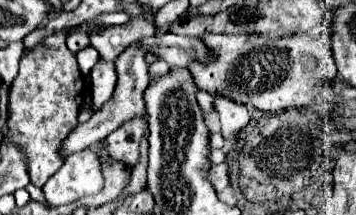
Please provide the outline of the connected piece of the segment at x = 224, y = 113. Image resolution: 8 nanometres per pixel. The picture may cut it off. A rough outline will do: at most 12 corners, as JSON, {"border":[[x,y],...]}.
{"border":[[214,97],[222,135],[234,151],[238,133],[250,123],[248,109]]}

